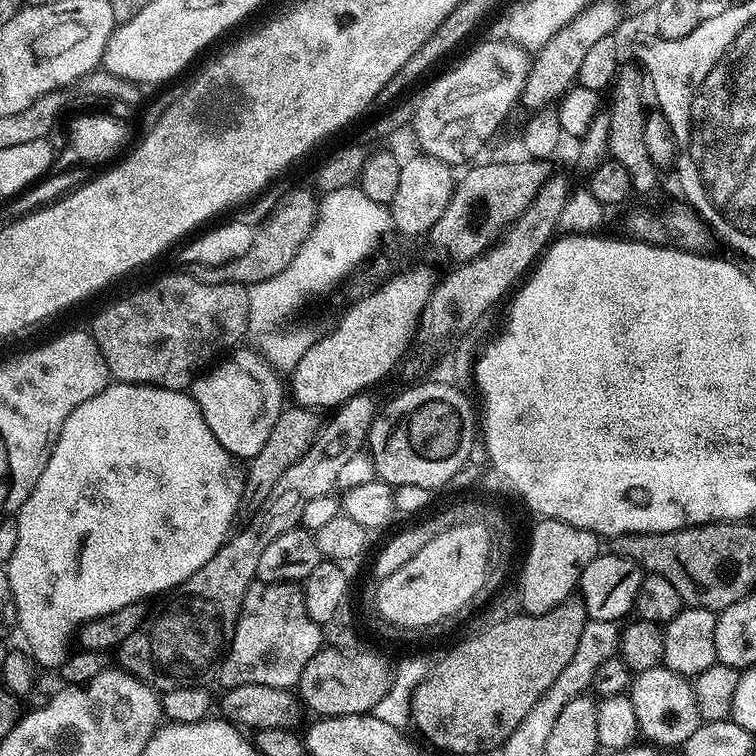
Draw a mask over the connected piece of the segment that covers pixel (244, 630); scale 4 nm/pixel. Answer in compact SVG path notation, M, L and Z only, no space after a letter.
M252 583L246 590L228 650L218 665L221 689L251 684L295 689L302 670L306 670L306 662L310 662L325 643L320 632L323 632L321 625L306 614L304 593L296 584Z

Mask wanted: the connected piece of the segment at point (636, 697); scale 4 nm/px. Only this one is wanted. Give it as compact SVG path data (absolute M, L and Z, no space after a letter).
M663 666L635 673L630 684L630 699L639 735L664 748L682 746L702 722L694 702L692 680Z

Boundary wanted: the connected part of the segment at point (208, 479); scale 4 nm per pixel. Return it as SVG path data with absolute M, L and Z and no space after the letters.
M112 382L101 392L94 394L94 398L82 402L82 406L72 411L70 418L66 418L62 426L59 438L56 439L51 458L42 470L42 478L38 478L34 490L30 490L30 498L26 498L20 511L15 513L18 546L14 546L14 554L6 565L16 607L16 623L19 631L24 631L23 643L27 651L41 669L59 669L70 655L74 637L90 621L102 618L114 610L122 610L122 606L147 601L147 596L156 596L159 592L171 593L185 584L198 570L202 570L202 566L206 566L210 558L214 558L214 554L233 531L232 523L236 520L236 511L241 511L242 508L245 473L238 465L240 464L237 458L228 453L226 447L211 433L195 399L184 390L175 392L169 388L156 388L152 384Z

